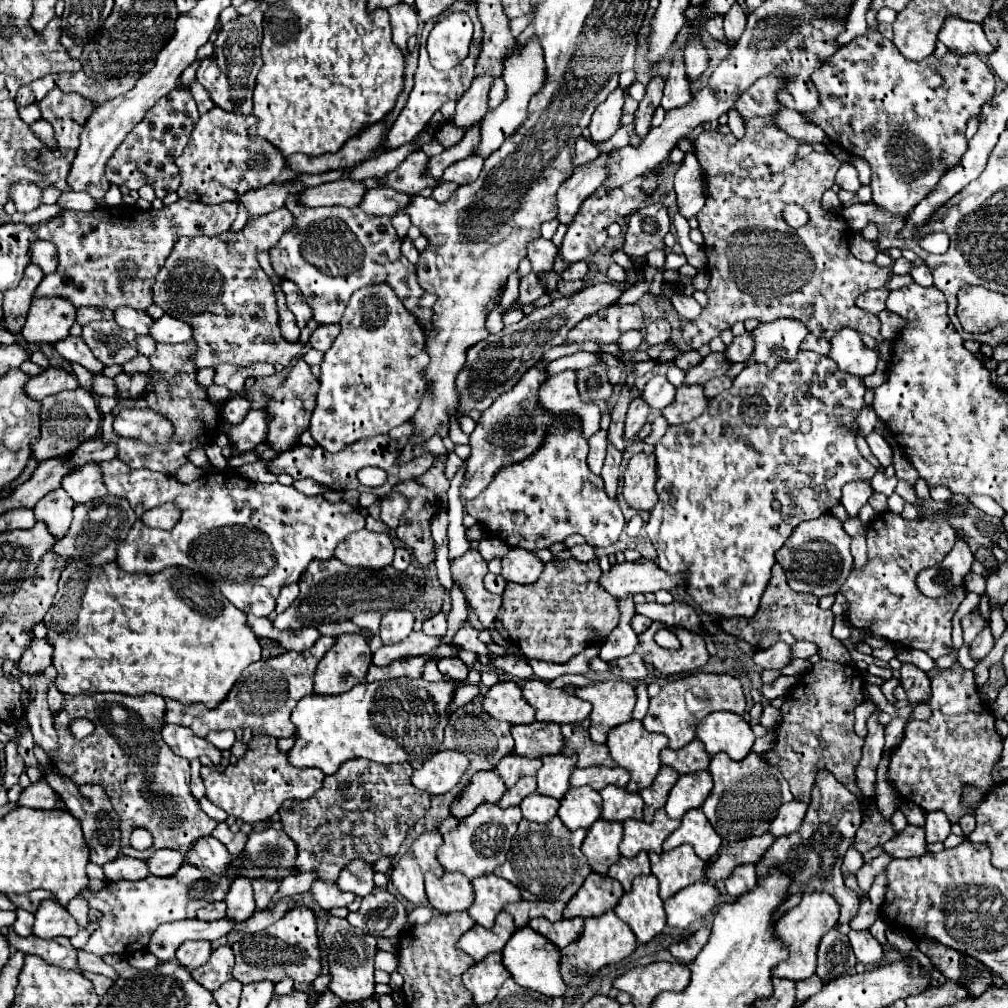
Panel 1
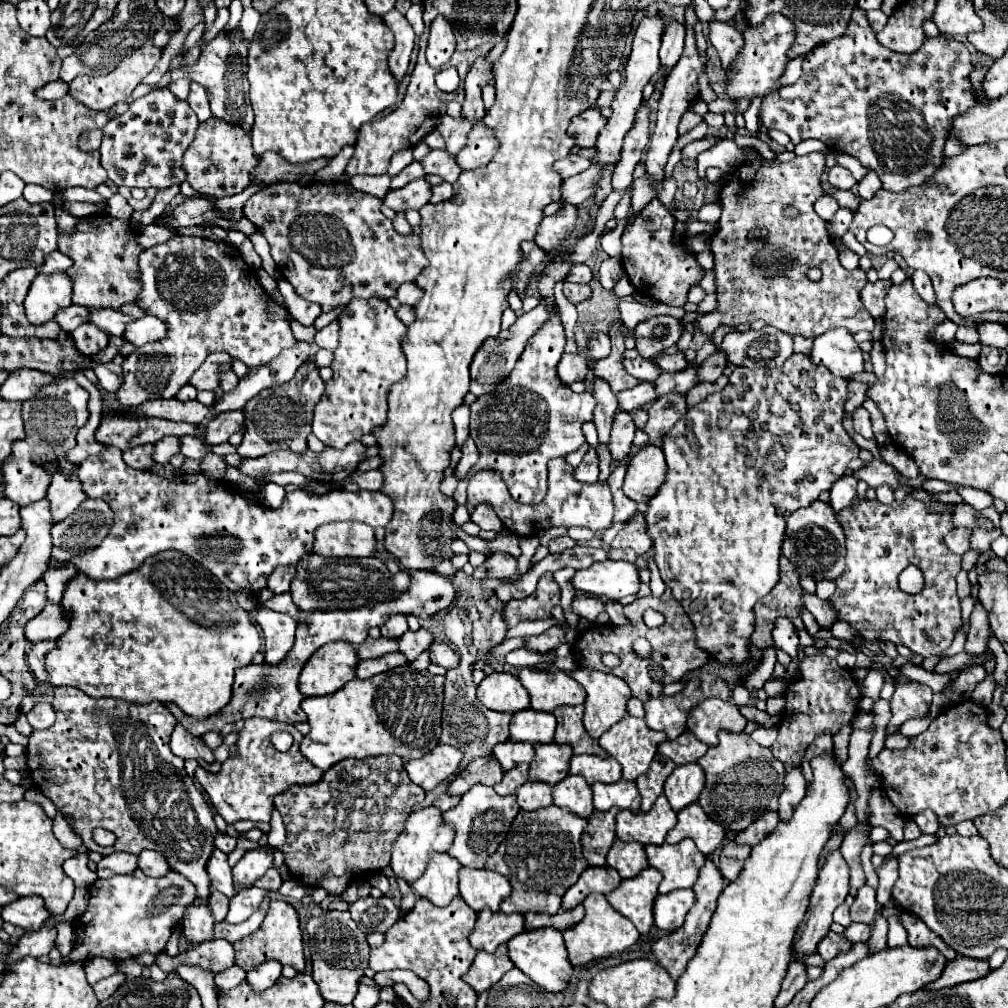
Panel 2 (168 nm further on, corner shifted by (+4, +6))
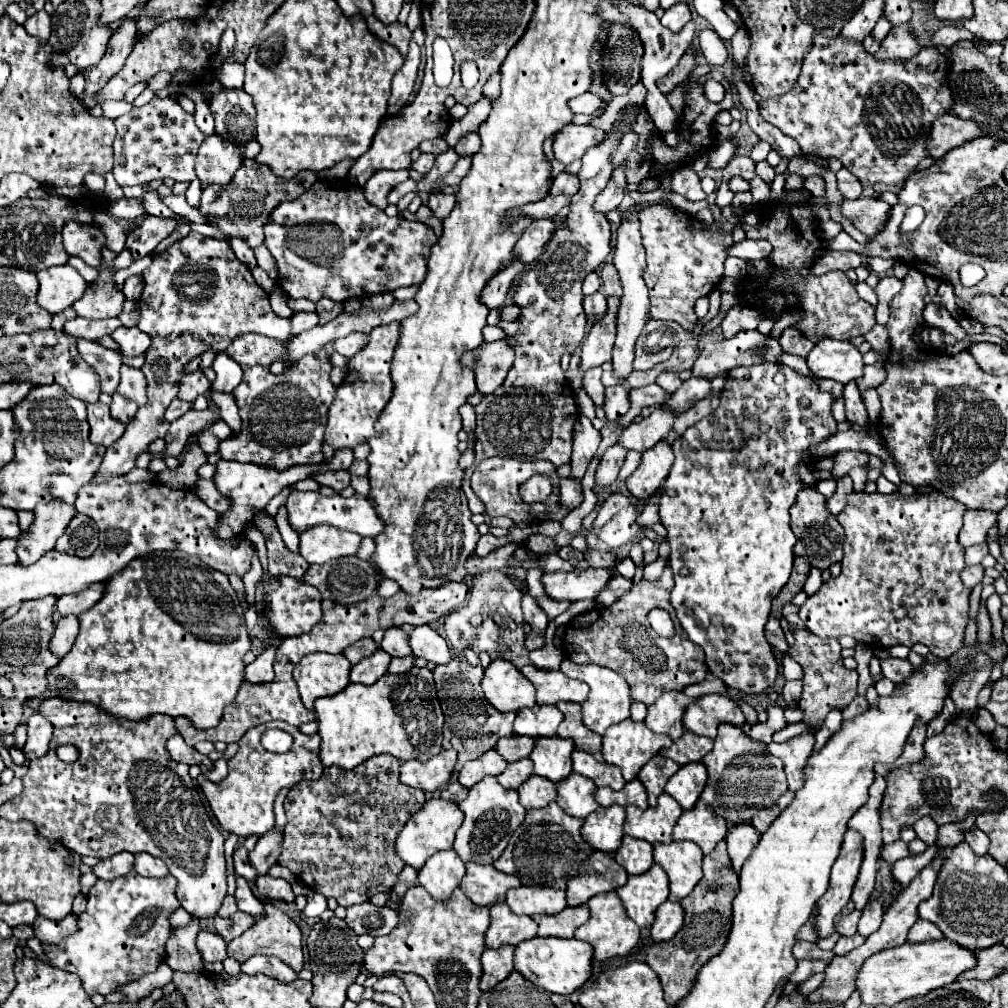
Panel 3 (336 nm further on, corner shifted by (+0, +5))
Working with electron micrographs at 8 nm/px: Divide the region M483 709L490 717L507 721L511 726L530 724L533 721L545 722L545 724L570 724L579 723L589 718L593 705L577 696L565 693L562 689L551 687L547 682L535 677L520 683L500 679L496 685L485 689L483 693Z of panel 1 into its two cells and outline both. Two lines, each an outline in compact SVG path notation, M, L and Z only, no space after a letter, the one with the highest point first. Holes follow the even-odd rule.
M535 677L523 681L521 688L525 701L535 710L536 721L545 724L579 723L589 718L593 709L591 703Z
M505 678L485 689L483 709L490 717L507 721L511 726L536 721L535 710L525 701L520 683Z

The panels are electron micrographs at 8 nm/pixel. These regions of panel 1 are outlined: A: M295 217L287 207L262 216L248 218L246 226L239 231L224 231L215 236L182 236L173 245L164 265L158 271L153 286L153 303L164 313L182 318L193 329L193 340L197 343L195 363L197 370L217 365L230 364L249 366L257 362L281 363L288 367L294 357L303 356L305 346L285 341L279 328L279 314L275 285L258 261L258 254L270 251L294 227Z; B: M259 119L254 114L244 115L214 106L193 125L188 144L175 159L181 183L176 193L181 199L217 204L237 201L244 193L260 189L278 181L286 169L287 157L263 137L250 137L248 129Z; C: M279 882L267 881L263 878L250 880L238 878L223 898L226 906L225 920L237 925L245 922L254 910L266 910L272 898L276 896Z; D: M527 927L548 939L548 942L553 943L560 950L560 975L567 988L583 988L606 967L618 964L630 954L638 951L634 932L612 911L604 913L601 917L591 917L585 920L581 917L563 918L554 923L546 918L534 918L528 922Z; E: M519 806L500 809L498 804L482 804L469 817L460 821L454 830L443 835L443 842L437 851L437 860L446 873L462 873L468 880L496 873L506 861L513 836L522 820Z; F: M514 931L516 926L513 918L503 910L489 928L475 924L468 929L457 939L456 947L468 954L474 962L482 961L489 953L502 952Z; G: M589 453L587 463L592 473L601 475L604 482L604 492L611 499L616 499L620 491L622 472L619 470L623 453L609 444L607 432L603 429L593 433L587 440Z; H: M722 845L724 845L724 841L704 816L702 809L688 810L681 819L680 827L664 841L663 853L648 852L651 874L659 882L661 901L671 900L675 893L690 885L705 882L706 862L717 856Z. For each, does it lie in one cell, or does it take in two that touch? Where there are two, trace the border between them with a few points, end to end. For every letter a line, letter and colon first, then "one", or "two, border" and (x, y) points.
A: one
B: one
C: two, border (252, 880), (252, 895), (256, 909)
D: two, border (585, 920), (580, 934), (560, 950)
E: one
F: one
G: two, border (609, 444), (606, 447), (606, 454), (599, 474)
H: two, border (663, 852), (680, 844), (687, 843), (705, 862)

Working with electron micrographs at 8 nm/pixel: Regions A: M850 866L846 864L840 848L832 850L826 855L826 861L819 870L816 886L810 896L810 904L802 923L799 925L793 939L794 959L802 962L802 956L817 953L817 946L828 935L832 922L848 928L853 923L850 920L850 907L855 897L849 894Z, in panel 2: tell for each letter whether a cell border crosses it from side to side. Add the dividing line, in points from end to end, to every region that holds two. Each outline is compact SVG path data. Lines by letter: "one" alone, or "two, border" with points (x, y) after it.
A: two, border (849, 894), (833, 911), (833, 920)

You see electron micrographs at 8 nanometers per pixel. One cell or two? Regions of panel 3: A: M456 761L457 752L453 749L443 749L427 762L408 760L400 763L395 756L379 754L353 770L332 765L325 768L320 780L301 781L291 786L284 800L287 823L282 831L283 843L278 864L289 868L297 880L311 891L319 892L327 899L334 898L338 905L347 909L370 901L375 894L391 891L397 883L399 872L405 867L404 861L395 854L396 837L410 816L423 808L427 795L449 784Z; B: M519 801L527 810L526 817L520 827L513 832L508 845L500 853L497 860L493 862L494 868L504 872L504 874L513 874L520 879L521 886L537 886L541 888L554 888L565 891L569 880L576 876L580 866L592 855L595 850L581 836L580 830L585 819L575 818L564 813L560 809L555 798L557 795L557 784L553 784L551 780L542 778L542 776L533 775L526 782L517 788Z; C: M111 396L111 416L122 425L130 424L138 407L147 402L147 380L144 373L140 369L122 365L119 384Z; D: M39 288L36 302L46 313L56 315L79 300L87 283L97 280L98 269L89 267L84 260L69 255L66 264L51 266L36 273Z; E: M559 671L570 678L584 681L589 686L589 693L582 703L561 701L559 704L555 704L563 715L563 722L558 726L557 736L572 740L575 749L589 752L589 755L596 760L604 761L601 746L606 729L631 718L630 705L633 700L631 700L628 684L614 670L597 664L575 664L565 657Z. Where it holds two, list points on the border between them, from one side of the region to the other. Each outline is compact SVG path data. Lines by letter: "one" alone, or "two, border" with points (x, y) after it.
A: two, border (401, 763), (399, 779), (410, 786), (418, 787), (426, 795)
B: two, border (554, 801), (543, 807), (532, 808), (527, 811)
C: two, border (115, 393), (118, 392), (132, 399), (139, 406)
D: two, border (67, 263), (78, 272), (86, 283)
E: two, border (581, 703), (581, 720), (586, 726), (602, 736)

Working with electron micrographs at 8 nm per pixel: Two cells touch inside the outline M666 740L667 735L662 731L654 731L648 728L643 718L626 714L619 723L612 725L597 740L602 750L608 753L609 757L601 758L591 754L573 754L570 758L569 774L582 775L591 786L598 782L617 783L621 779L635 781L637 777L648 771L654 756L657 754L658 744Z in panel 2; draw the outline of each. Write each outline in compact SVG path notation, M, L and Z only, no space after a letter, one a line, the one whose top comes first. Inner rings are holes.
M626 714L597 741L602 750L622 766L621 779L635 781L648 771L657 754L658 744L666 740L667 735L648 728L643 718Z
M573 754L569 774L582 775L588 784L617 783L622 778L622 766L613 757L601 758L591 754Z

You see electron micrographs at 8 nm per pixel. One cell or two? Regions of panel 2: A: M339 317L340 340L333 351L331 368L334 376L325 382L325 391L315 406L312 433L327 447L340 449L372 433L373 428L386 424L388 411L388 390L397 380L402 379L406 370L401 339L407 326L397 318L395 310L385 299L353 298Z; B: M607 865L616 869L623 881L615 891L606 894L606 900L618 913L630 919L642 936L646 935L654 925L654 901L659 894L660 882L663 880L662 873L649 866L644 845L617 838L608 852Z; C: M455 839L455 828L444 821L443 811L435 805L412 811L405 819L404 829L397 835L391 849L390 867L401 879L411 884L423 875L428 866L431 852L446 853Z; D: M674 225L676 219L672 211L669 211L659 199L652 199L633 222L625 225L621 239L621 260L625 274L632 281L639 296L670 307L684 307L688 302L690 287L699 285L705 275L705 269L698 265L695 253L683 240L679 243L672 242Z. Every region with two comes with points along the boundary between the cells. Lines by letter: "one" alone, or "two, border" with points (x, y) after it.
A: one
B: two, border (649, 866), (643, 868), (634, 876), (622, 879)
C: one
D: one

